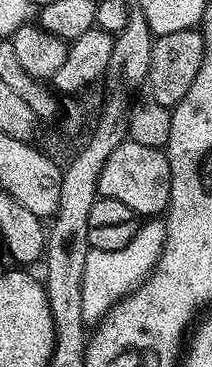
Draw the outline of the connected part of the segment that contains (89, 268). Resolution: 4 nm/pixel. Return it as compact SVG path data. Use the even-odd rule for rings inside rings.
M148 220L126 244L126 248L113 250L89 249L86 256L86 268L82 271L82 320L86 324L99 323L100 319L136 288L156 267L164 247L166 228L163 221Z

